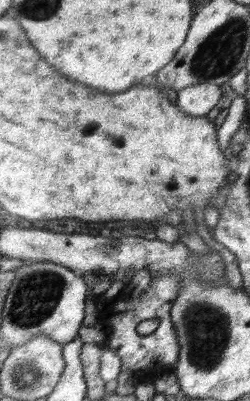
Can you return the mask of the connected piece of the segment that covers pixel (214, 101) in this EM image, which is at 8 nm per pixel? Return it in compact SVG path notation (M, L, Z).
M199 84L177 93L178 108L190 118L206 117L212 109L220 107L227 91L218 85Z

